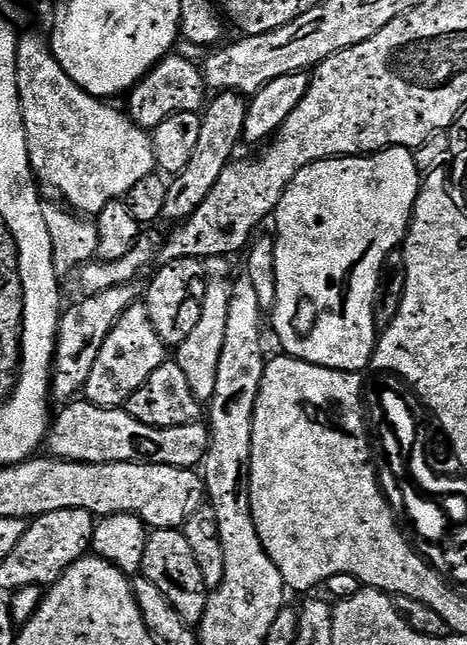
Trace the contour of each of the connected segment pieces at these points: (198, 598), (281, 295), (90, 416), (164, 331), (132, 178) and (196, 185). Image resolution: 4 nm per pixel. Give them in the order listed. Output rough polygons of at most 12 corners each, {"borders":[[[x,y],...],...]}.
{"borders":[[[181,529],[149,535],[140,572],[182,622],[199,625],[210,590]],[[413,149],[319,160],[274,213],[287,355],[363,373]],[[65,403],[46,448],[79,464],[195,469],[207,423],[155,428],[124,408]],[[197,258],[151,276],[150,322],[164,345],[190,338],[209,286]],[[16,42],[32,171],[95,218],[157,171],[151,135]],[[217,92],[194,155],[168,184],[165,221],[186,221],[241,147],[248,100]]]}

